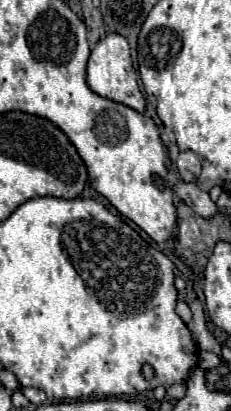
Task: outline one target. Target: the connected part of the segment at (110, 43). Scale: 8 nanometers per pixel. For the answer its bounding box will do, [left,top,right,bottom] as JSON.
[88,34,146,112]

